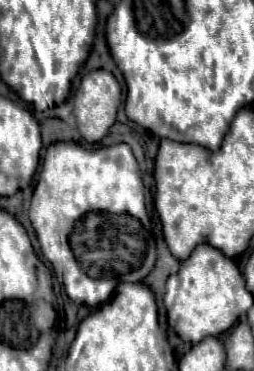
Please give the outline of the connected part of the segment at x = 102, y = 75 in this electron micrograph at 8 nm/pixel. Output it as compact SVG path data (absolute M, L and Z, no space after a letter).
M93 70L81 78L79 90L75 92L75 118L77 118L77 128L83 140L87 142L99 142L109 128L115 124L117 118L117 108L121 104L121 86L115 80L115 76L107 70Z

